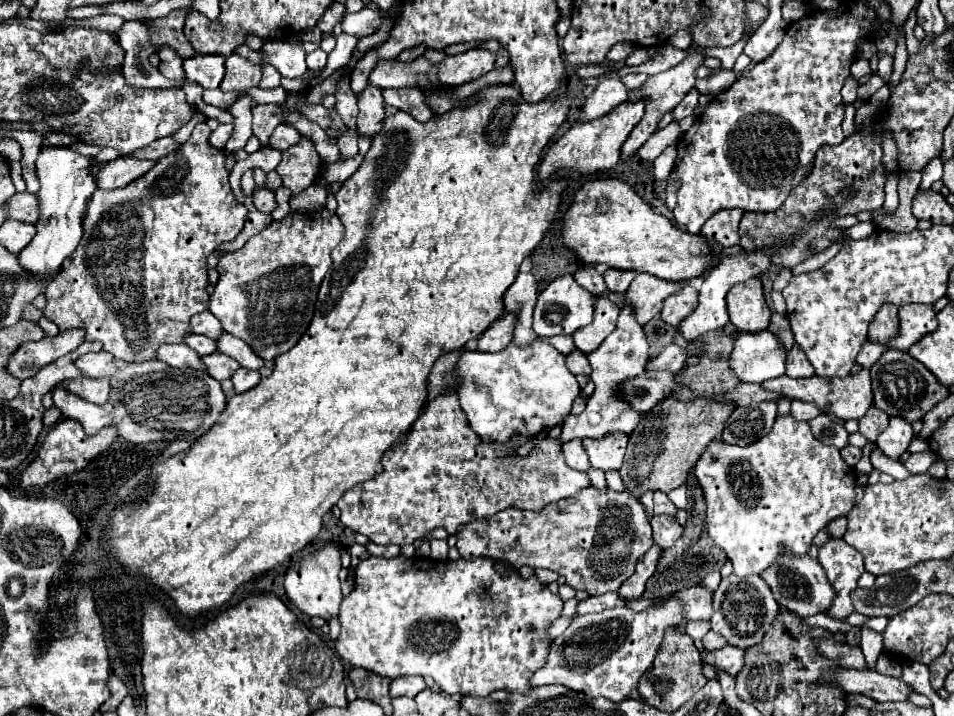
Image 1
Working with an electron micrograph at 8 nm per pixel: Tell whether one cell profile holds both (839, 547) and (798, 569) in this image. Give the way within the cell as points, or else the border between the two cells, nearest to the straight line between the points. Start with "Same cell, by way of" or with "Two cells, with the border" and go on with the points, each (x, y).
Two cells, with the border (818, 559), (818, 562), (826, 571), (830, 584), (836, 589), (834, 603), (827, 614)

